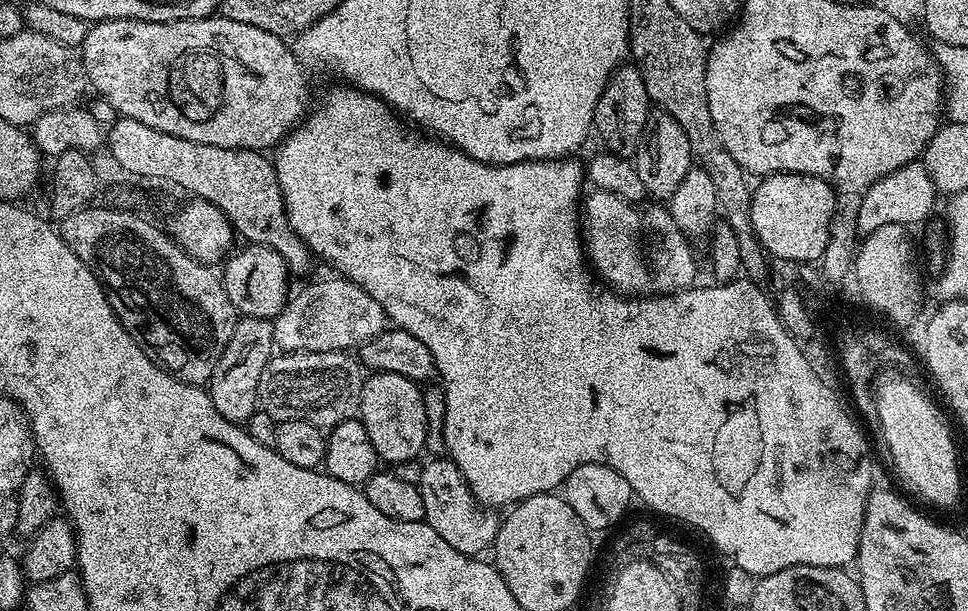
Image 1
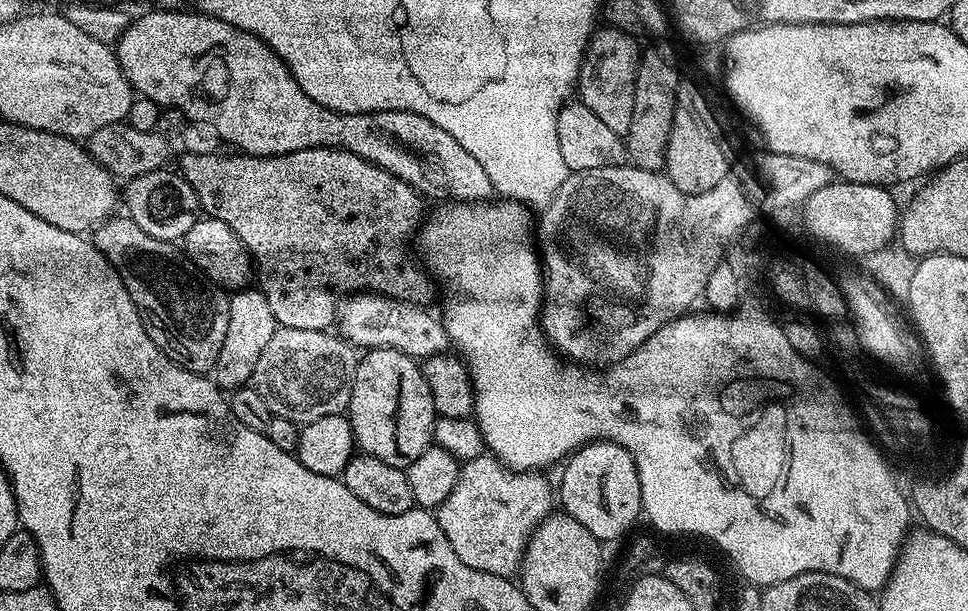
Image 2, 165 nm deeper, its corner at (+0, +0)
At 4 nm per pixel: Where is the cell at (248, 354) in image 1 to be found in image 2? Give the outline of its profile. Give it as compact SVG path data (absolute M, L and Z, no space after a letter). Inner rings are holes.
M258 288L250 289L239 289L229 299L226 339L213 368L214 379L221 390L242 388L251 381L258 358L261 357L262 350L266 348L271 335L278 327L266 296L262 295Z

